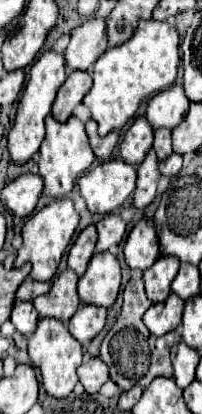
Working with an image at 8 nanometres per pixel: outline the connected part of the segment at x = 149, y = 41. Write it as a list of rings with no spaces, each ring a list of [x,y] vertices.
[[[141,20],[135,34],[125,44],[117,48],[107,48],[99,56],[99,60],[93,64],[93,70],[91,70],[93,88],[83,98],[83,104],[91,110],[91,118],[99,124],[99,136],[107,136],[113,130],[121,130],[135,116],[139,104],[145,98],[173,86],[177,78],[177,68],[179,68],[179,34],[177,34],[177,28],[169,26],[167,22]]]

